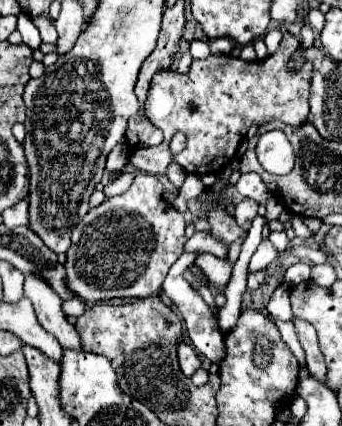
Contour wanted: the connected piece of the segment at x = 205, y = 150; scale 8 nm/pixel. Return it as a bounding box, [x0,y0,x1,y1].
[130,35,310,175]

